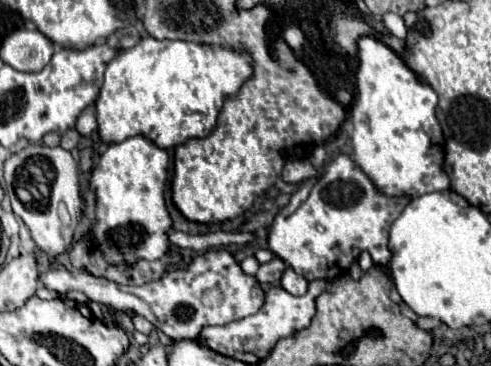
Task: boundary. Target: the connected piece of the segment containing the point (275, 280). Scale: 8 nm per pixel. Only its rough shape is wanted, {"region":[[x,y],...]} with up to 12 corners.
{"region":[[275,256],[259,266],[261,284],[279,284],[285,262]]}

